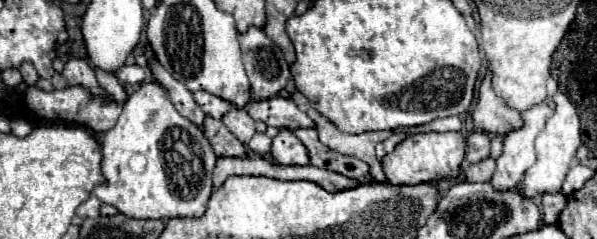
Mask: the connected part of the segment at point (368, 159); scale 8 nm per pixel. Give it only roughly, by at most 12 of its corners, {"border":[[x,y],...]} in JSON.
{"border":[[300,94],[296,106],[314,120],[322,144],[370,166],[374,182],[386,182],[376,158],[376,144],[392,132],[346,134],[320,116]]}

